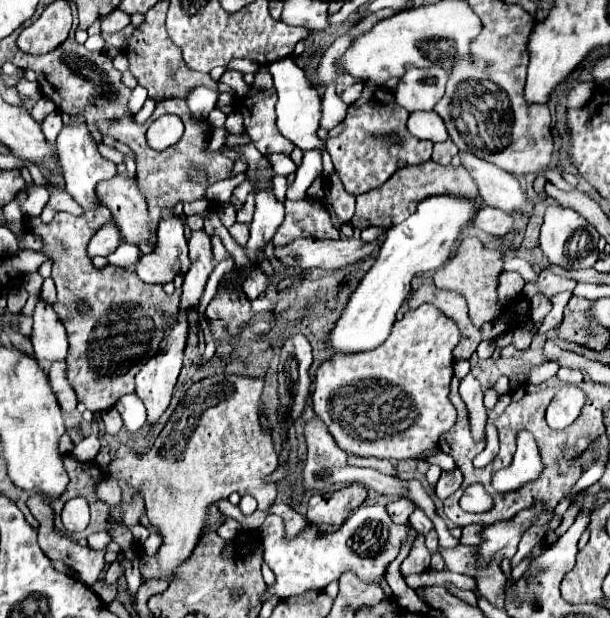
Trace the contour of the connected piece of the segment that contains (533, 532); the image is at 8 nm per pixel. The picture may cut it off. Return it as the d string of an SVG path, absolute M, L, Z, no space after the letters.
M532 525L522 536L515 556L510 560L511 568L518 565L537 544L542 542L544 535L545 528Z

